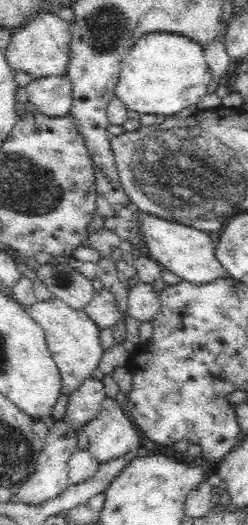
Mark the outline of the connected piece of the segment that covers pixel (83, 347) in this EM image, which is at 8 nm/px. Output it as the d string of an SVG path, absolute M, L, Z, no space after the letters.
M56 297L36 301L26 311L45 334L46 345L62 377L62 393L72 394L86 379L90 379L90 374L98 368L102 360L104 349L99 339L100 327L96 326L85 310L70 308Z

